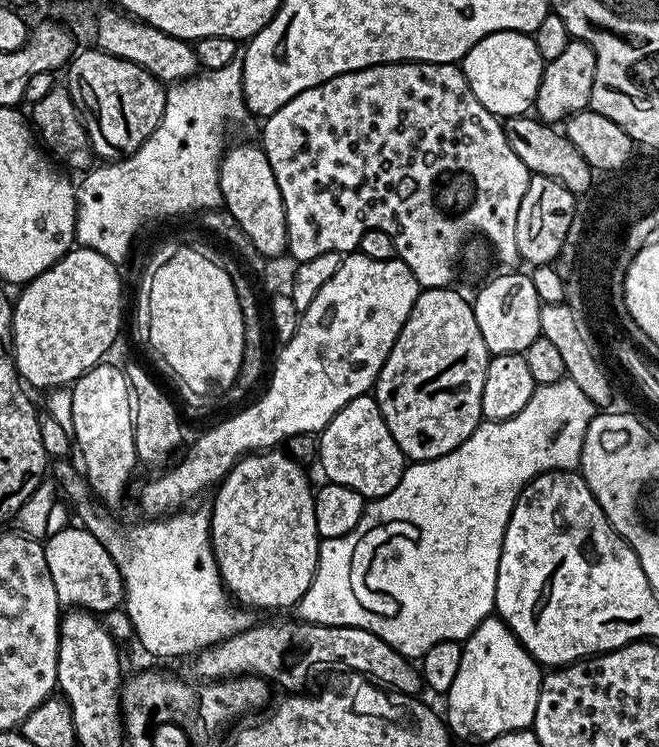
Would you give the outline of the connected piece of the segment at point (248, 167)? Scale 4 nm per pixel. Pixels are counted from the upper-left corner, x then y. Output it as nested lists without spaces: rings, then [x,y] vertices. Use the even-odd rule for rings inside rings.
[[[236,144],[227,149],[220,161],[220,189],[224,199],[223,207],[234,214],[234,222],[246,230],[246,238],[254,242],[254,250],[265,258],[284,256],[288,250],[286,238],[286,210],[282,206],[282,190],[270,170],[263,147],[256,144]]]

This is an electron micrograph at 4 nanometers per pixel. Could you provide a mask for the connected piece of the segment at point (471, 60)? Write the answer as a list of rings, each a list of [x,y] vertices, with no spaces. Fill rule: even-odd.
[[[495,32],[482,38],[466,53],[462,71],[474,98],[501,118],[525,115],[535,105],[545,61],[538,52],[534,35],[526,32]]]

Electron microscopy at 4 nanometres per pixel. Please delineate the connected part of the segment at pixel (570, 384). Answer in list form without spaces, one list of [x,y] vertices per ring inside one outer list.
[[[565,378],[558,382],[542,384],[534,390],[534,394],[530,394],[530,402],[526,402],[526,406],[522,406],[522,410],[518,410],[514,418],[484,420],[474,430],[474,434],[470,434],[470,438],[466,438],[462,446],[450,450],[450,454],[442,454],[442,458],[433,460],[409,463],[404,469],[398,486],[394,486],[390,494],[377,496],[365,503],[362,518],[358,526],[350,530],[350,534],[342,534],[342,538],[321,540],[320,565],[316,567],[310,590],[306,590],[306,594],[298,605],[299,619],[326,626],[358,626],[362,630],[370,630],[378,634],[382,642],[394,646],[398,654],[409,658],[423,658],[426,650],[430,650],[430,646],[438,646],[438,642],[464,641],[485,618],[493,615],[496,606],[496,583],[498,582],[498,562],[502,554],[502,542],[506,534],[506,526],[510,522],[510,514],[520,497],[520,491],[535,476],[541,476],[543,472],[579,469],[582,442],[586,438],[586,430],[597,411],[597,405],[592,404],[590,398],[586,398],[586,394],[582,394],[582,389],[573,380]]]

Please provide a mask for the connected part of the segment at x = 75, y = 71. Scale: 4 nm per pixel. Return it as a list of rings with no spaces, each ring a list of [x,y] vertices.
[[[91,46],[85,48],[85,52],[77,51],[66,65],[67,90],[80,107],[81,113],[88,119],[88,137],[93,153],[104,162],[123,160],[125,156],[139,150],[142,142],[146,142],[146,138],[154,134],[166,106],[165,85],[154,79],[146,70],[142,70],[142,66],[126,62],[126,58],[114,58],[114,54],[100,52]]]

